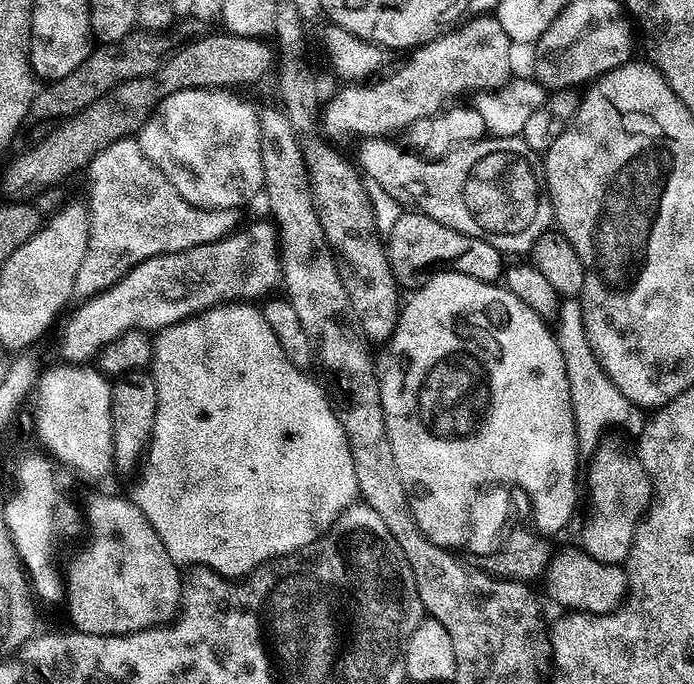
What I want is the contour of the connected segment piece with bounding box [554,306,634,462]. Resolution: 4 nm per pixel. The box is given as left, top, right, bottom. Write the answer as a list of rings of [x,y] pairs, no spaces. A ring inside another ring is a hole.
[[[579,307],[561,311],[554,324],[554,348],[560,351],[564,359],[563,375],[570,382],[570,402],[574,410],[576,423],[576,445],[581,461],[591,460],[596,452],[596,447],[606,435],[606,427],[610,424],[624,424],[634,413],[634,406],[624,397],[622,390],[610,382],[606,370],[594,358],[594,350],[590,350],[590,338],[586,338],[584,315]]]

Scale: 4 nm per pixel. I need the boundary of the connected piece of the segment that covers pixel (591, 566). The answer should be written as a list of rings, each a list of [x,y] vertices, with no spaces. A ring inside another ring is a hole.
[[[579,546],[564,548],[553,555],[542,577],[544,592],[564,610],[586,612],[594,616],[607,616],[624,603],[628,594],[628,573],[619,564],[598,562]]]

